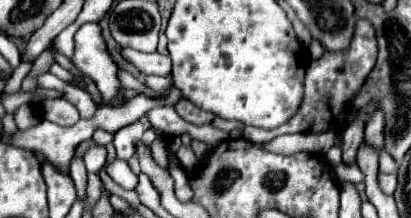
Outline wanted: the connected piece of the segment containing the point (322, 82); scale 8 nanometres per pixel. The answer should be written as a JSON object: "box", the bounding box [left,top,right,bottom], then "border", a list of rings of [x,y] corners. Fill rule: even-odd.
{"box":[243,19,377,143],"border":[[[359,19],[355,27],[355,35],[351,47],[343,51],[343,57],[333,57],[333,53],[323,53],[323,57],[315,59],[307,67],[305,85],[303,85],[303,101],[299,111],[283,125],[275,129],[261,129],[261,127],[243,127],[243,137],[253,143],[265,143],[285,133],[321,133],[321,131],[343,131],[347,127],[347,103],[363,85],[363,79],[369,75],[371,67],[375,65],[377,55],[377,41],[375,29],[367,19]]]}

